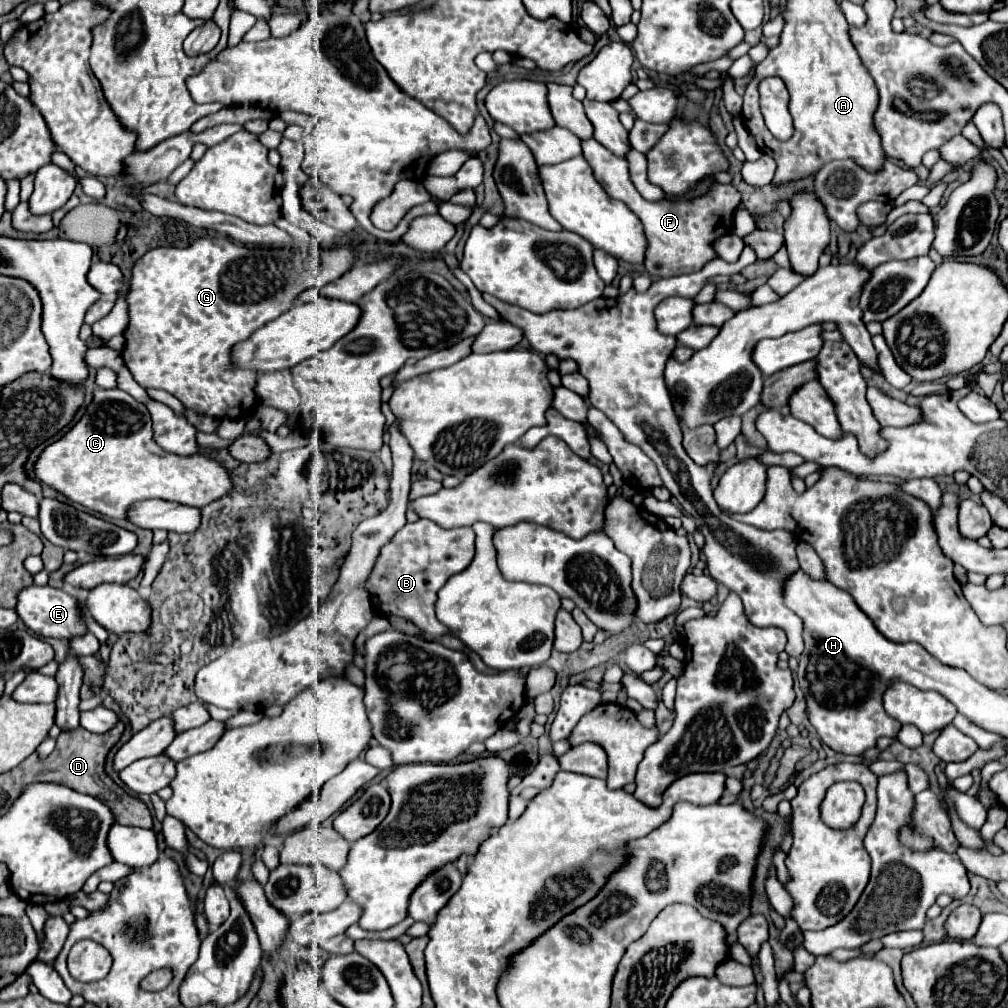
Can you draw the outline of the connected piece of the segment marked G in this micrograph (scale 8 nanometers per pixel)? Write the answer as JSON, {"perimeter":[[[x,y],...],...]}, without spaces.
{"perimeter":[[[199,237],[195,243],[191,243],[189,247],[157,247],[157,249],[151,249],[147,251],[139,261],[135,261],[133,265],[133,277],[131,277],[131,287],[129,287],[129,295],[125,297],[127,303],[129,303],[129,325],[125,329],[125,349],[121,353],[125,365],[129,367],[133,379],[143,385],[143,387],[155,387],[155,389],[165,389],[167,393],[175,395],[185,407],[201,413],[201,415],[209,415],[209,417],[215,417],[215,419],[225,419],[225,417],[231,417],[231,419],[241,419],[241,411],[245,409],[253,409],[257,407],[257,397],[255,397],[255,383],[257,383],[257,371],[253,369],[239,369],[235,367],[233,359],[231,359],[231,351],[233,351],[233,345],[249,339],[253,335],[253,331],[257,331],[259,327],[263,327],[265,323],[273,321],[277,315],[289,311],[293,305],[295,305],[295,299],[299,293],[303,293],[305,289],[317,289],[317,287],[323,287],[325,283],[329,281],[335,281],[339,279],[341,275],[345,275],[351,267],[353,267],[353,261],[357,259],[357,245],[361,243],[361,237],[347,237],[347,241],[341,245],[341,247],[335,247],[335,249],[317,249],[315,255],[313,253],[305,253],[301,249],[291,249],[289,247],[281,247],[281,249],[275,249],[275,247],[267,247],[267,245],[241,245],[241,243],[235,243],[227,237]]]}

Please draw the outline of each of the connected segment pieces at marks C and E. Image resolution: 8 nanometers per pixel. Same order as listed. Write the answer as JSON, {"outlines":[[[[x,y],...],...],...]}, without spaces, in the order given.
{"outlines":[[[[97,389],[81,421],[41,453],[35,475],[39,483],[47,483],[71,501],[113,519],[127,519],[129,507],[137,501],[163,499],[205,507],[233,489],[231,471],[219,461],[203,453],[185,457],[161,449],[153,441],[147,407],[121,389]]],[[[31,585],[19,593],[19,603],[15,609],[17,609],[19,617],[25,621],[25,625],[39,637],[71,639],[73,635],[87,633],[85,617],[83,617],[83,611],[79,609],[79,601],[73,595],[65,593],[63,589],[55,589],[49,585],[45,585],[45,587]]]]}

